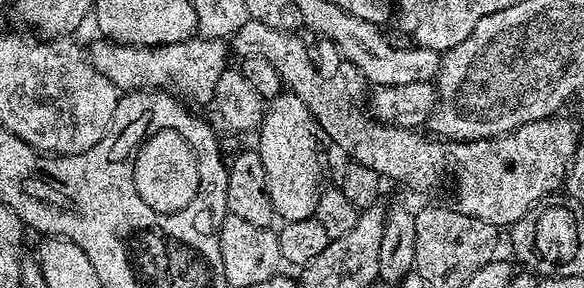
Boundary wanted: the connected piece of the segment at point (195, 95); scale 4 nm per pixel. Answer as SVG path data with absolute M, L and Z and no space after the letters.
M194 35L186 41L170 45L119 45L108 39L97 39L93 46L88 46L87 56L93 62L95 71L99 71L118 91L161 90L176 97L182 103L190 106L213 105L216 84L219 77L230 64L228 44L224 40Z

